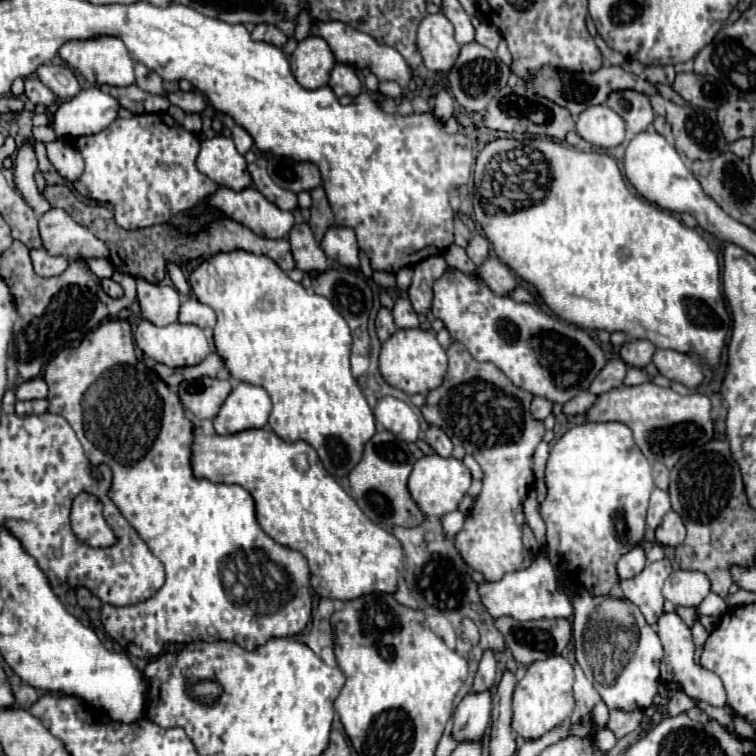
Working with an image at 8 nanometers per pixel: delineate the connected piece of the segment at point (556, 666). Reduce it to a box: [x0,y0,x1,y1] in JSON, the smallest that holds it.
[512,656,574,740]

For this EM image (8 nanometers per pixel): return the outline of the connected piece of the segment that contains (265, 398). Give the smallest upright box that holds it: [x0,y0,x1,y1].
[214,382,270,434]

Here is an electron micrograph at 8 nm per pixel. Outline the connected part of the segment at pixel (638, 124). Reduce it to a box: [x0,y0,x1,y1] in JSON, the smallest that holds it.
[606,90,654,134]

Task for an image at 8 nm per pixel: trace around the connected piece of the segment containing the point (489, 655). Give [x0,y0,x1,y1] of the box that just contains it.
[474,650,496,692]

